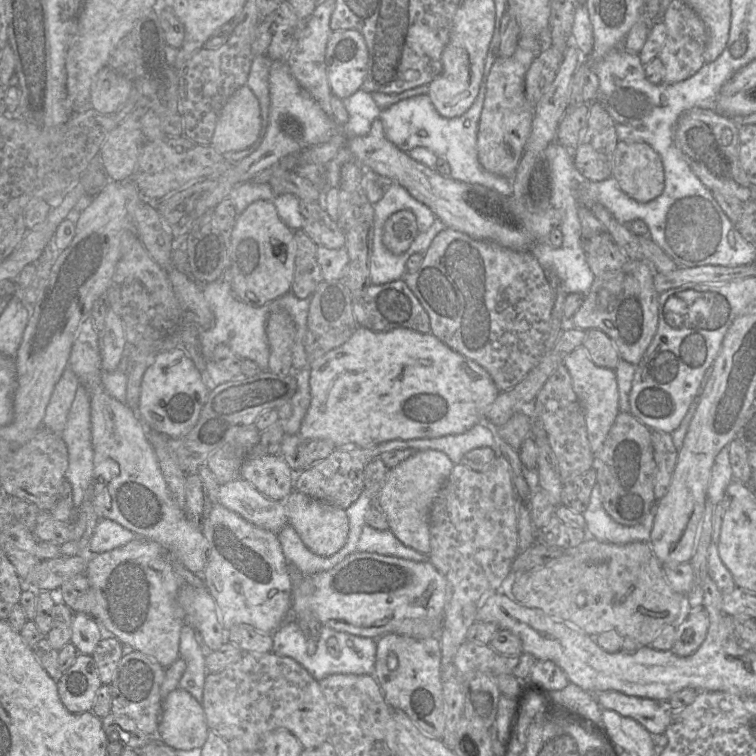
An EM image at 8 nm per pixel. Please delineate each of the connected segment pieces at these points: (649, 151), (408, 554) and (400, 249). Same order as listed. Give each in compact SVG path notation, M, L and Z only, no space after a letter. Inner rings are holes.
M619 141L612 176L631 198L646 203L664 190L665 175L660 155L646 142Z
M366 524L363 527L357 551L393 556L415 562L428 562L426 554L405 546L391 530L379 531Z
M410 210L393 213L384 223L382 242L392 254L404 253L418 234L415 215Z

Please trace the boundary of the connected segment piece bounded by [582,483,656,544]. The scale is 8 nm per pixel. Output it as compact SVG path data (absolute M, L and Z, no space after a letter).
M595 483L589 505L582 515L585 519L587 535L598 541L612 544L627 544L636 541L650 543L650 535L656 515L656 504L641 524L635 526L619 524L604 509L600 486Z

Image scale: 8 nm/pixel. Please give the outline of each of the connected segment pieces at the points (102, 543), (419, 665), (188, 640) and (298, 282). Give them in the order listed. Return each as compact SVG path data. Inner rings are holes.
M100 518L90 540L89 555L101 554L124 546L137 538L132 531L117 522Z
M389 633L376 640L376 661L374 677L392 709L402 710L426 735L441 739L445 728L444 698L441 682L441 646L438 637L423 640ZM395 653L398 666L395 670L387 667L387 657Z
M185 624L180 634L179 657L186 662L186 670L179 681L179 687L189 692L201 704L204 682L208 673L205 654L206 650L195 629Z
M303 229L294 231L296 245L295 271L291 292L299 299L311 298L323 281L316 259L317 245Z

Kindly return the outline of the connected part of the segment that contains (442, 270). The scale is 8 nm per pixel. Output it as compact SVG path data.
M445 228L432 240L419 268L414 272L405 272L403 280L426 310L430 320L430 333L451 349L482 366L500 392L517 385L544 354L553 307L553 291L548 273L540 266L531 249L508 248Z

